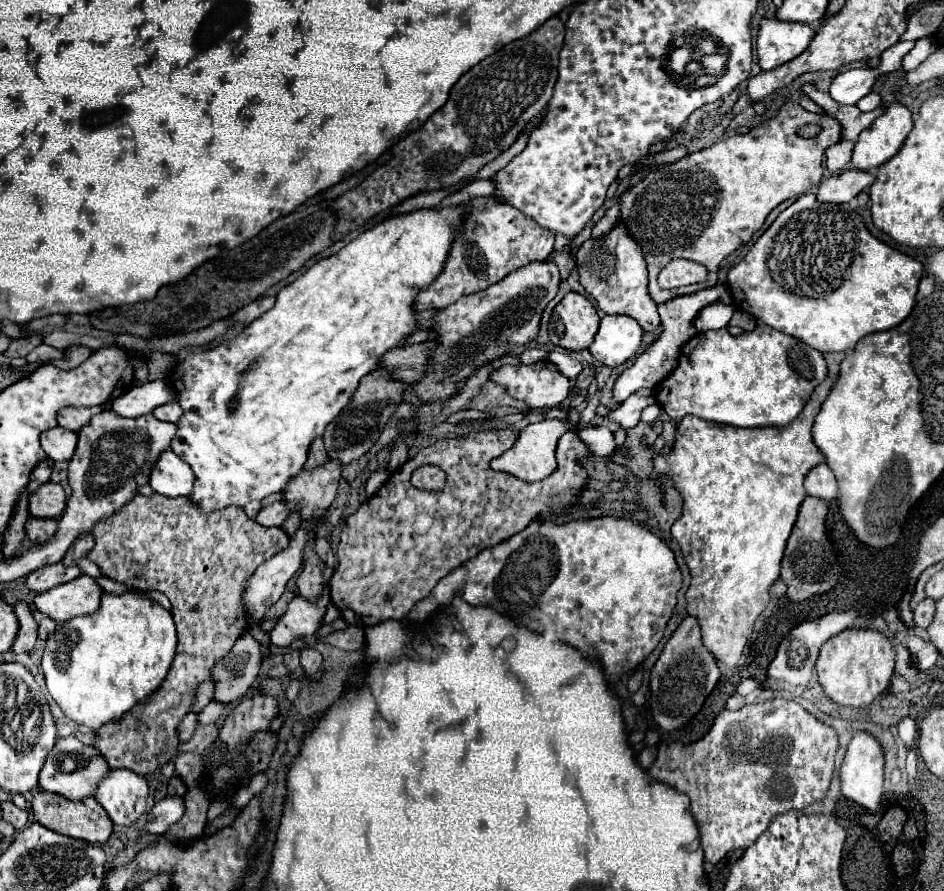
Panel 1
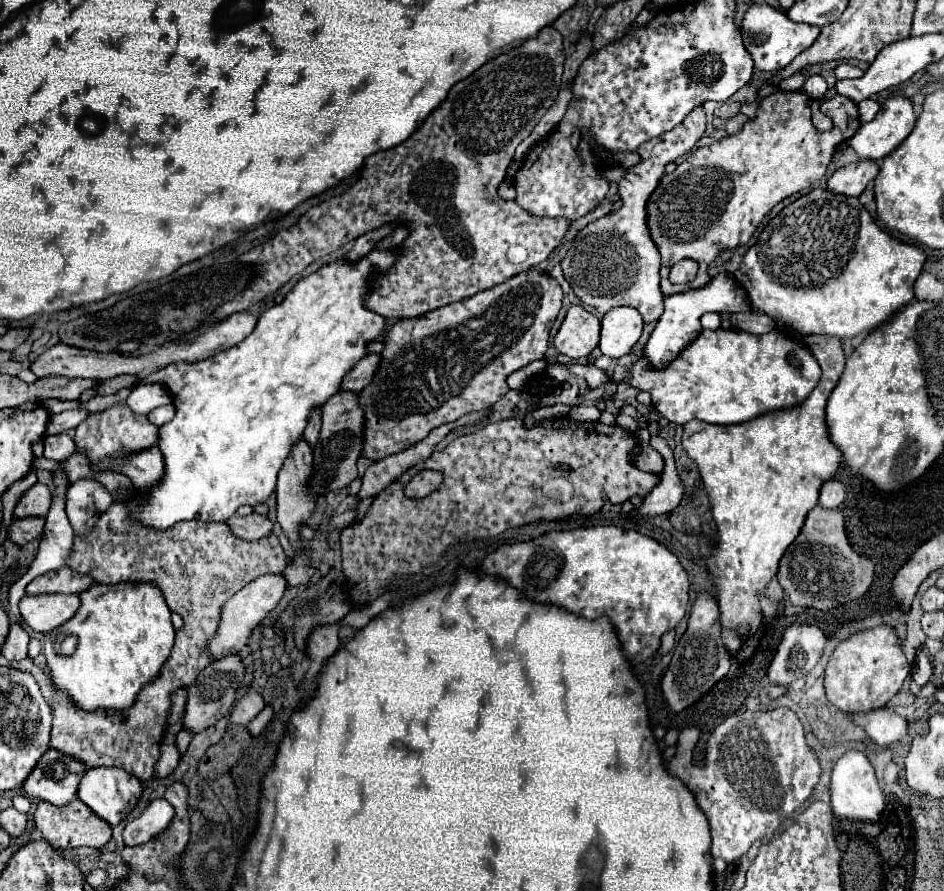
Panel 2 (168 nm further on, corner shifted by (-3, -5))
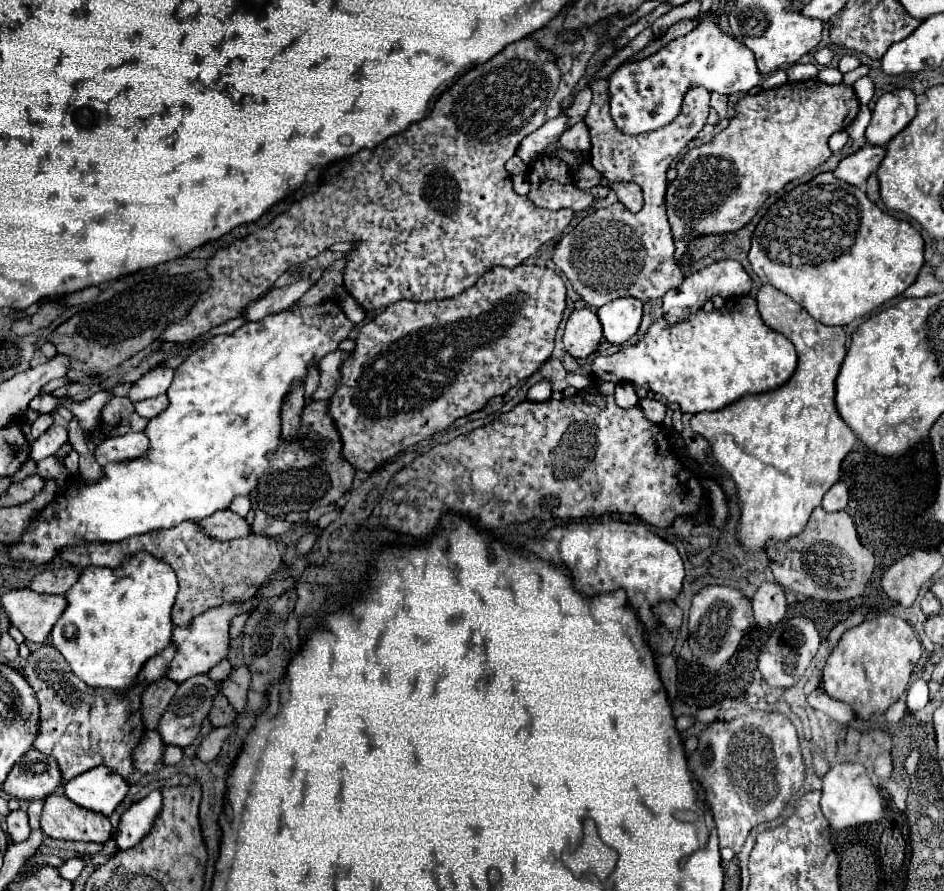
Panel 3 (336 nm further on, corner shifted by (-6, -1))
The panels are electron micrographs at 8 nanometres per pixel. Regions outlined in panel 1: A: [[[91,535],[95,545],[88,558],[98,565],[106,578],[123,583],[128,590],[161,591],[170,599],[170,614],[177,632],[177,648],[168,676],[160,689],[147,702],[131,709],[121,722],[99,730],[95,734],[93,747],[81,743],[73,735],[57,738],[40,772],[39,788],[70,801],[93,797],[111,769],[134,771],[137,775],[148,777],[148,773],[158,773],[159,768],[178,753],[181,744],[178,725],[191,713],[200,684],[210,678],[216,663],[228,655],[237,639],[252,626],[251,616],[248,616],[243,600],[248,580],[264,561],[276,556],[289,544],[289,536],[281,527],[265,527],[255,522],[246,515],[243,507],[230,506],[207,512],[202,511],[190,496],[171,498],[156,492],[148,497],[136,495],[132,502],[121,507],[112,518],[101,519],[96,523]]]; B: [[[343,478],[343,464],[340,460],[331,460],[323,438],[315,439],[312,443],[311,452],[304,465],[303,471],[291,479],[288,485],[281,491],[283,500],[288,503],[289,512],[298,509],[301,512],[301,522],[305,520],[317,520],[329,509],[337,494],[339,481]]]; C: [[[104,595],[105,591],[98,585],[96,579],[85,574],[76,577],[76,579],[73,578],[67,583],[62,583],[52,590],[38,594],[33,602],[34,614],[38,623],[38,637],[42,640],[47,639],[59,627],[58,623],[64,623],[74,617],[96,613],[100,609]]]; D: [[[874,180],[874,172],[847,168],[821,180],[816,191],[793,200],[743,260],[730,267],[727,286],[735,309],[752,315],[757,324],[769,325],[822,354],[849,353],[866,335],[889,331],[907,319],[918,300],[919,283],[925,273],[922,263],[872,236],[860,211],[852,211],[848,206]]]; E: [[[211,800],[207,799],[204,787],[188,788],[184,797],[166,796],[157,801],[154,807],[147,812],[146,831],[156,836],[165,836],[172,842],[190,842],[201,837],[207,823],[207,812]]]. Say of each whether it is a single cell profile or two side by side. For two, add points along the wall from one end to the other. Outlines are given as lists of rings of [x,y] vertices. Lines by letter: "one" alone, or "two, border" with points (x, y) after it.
A: two, border (93, 746), (103, 757), (111, 768)
B: two, border (331, 460), (312, 470), (303, 470)
C: two, border (34, 610), (40, 610), (57, 623)
D: two, border (814, 192), (815, 198), (819, 202), (828, 202), (834, 205), (847, 204)
E: two, border (183, 798), (185, 811), (165, 835)

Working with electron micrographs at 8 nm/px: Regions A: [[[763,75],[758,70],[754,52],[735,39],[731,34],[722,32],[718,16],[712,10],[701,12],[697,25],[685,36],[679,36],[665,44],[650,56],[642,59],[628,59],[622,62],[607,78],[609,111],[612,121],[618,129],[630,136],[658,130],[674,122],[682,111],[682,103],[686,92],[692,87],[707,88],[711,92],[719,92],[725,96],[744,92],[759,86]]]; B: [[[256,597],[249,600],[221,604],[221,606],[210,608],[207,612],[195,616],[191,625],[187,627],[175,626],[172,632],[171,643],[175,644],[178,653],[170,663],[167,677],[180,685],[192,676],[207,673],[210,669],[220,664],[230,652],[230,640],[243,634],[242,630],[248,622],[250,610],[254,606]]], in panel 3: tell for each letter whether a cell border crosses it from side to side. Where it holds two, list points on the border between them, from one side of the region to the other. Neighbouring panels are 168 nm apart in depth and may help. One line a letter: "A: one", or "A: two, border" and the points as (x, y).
A: one
B: two, border (247, 613), (239, 613), (229, 623), (229, 635), (231, 637)

